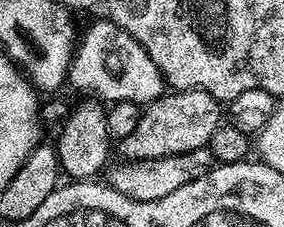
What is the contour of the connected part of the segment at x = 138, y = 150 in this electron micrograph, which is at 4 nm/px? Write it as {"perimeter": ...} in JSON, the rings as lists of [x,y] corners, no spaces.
{"perimeter":[[[183,88],[170,91],[159,100],[144,105],[139,123],[132,134],[119,142],[120,159],[146,160],[167,158],[171,154],[187,154],[187,150],[199,150],[208,145],[211,134],[223,122],[223,104],[211,94],[198,88]]]}

